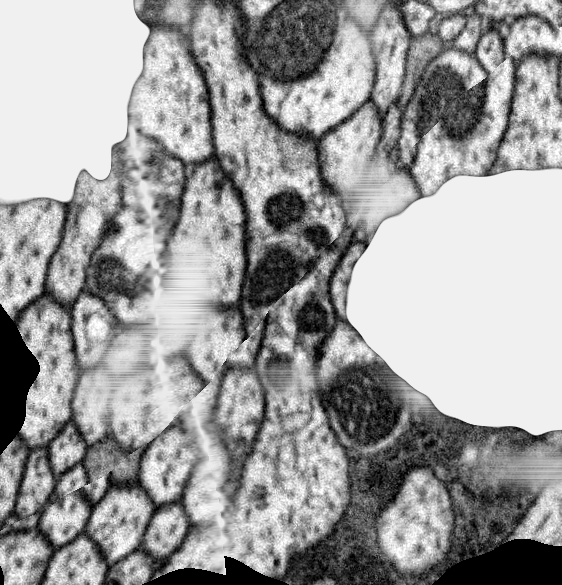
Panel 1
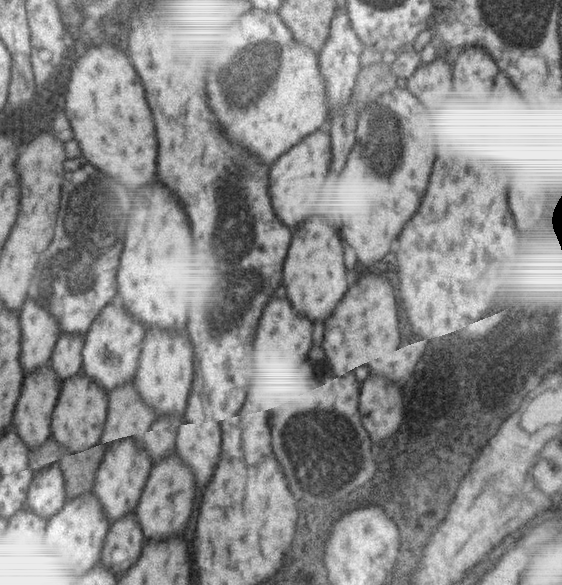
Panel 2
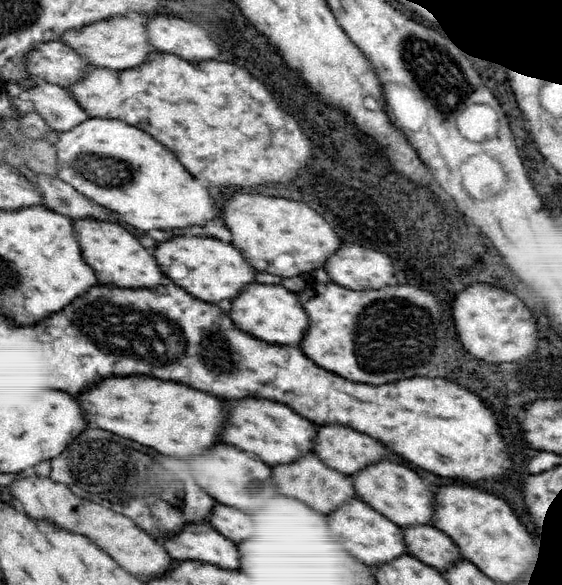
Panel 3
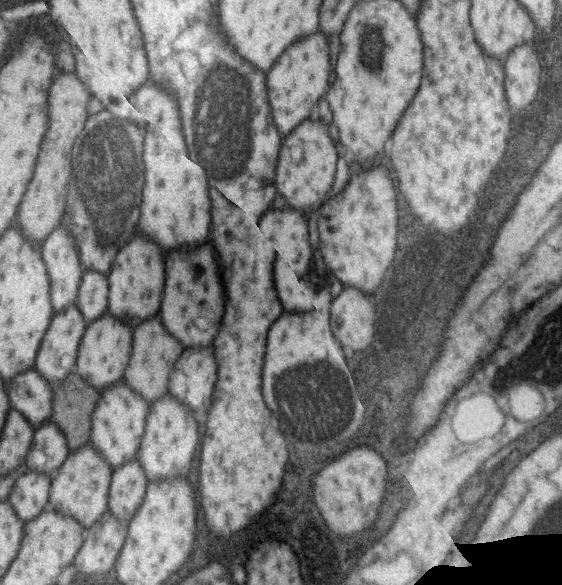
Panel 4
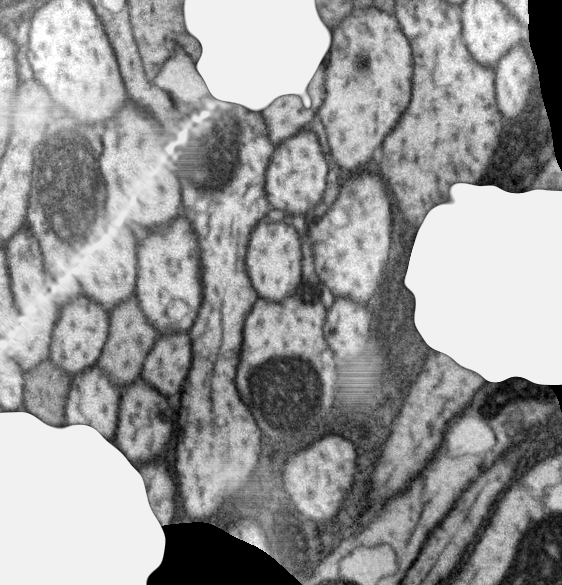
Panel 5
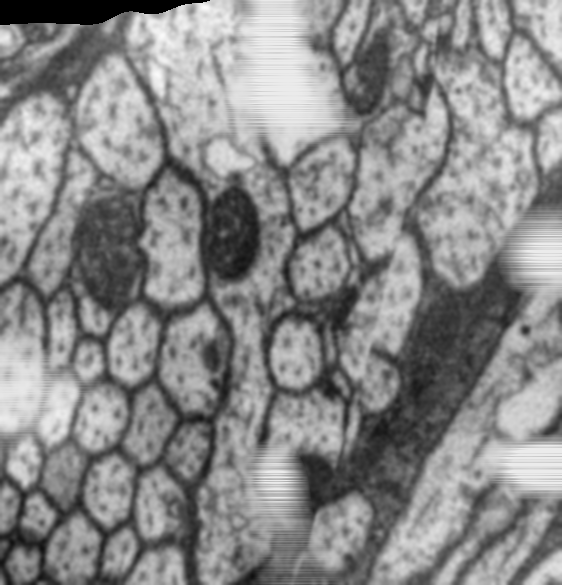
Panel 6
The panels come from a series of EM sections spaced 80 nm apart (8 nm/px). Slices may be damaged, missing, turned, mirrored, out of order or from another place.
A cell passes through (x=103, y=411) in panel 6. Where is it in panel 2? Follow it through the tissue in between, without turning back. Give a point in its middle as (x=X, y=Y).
(x=77, y=422)

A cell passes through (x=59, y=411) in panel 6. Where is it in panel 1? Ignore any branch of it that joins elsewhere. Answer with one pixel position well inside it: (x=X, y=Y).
(x=90, y=404)

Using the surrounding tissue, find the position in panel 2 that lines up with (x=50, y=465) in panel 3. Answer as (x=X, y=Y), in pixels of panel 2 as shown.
(x=84, y=154)

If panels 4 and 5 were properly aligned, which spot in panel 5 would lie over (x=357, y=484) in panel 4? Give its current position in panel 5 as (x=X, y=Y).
(x=330, y=479)

